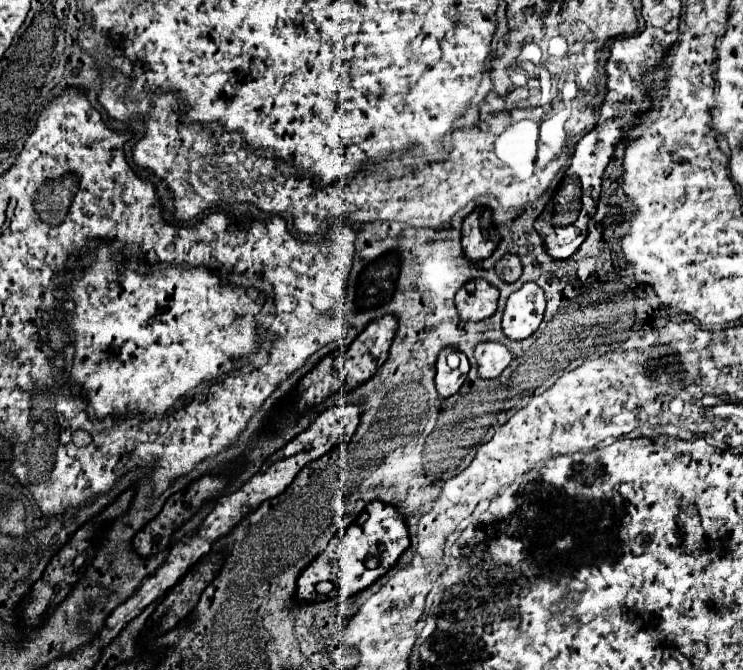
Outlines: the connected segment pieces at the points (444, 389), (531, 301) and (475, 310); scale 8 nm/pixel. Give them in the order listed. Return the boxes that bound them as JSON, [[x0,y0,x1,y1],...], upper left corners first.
[[436,348,470,398],[502,282,546,340],[456,280,498,322]]

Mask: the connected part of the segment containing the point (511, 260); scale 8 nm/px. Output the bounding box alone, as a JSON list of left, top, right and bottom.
[494,254,522,282]

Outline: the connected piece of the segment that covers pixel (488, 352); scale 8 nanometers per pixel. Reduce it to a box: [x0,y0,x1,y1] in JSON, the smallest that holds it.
[474,342,510,378]

